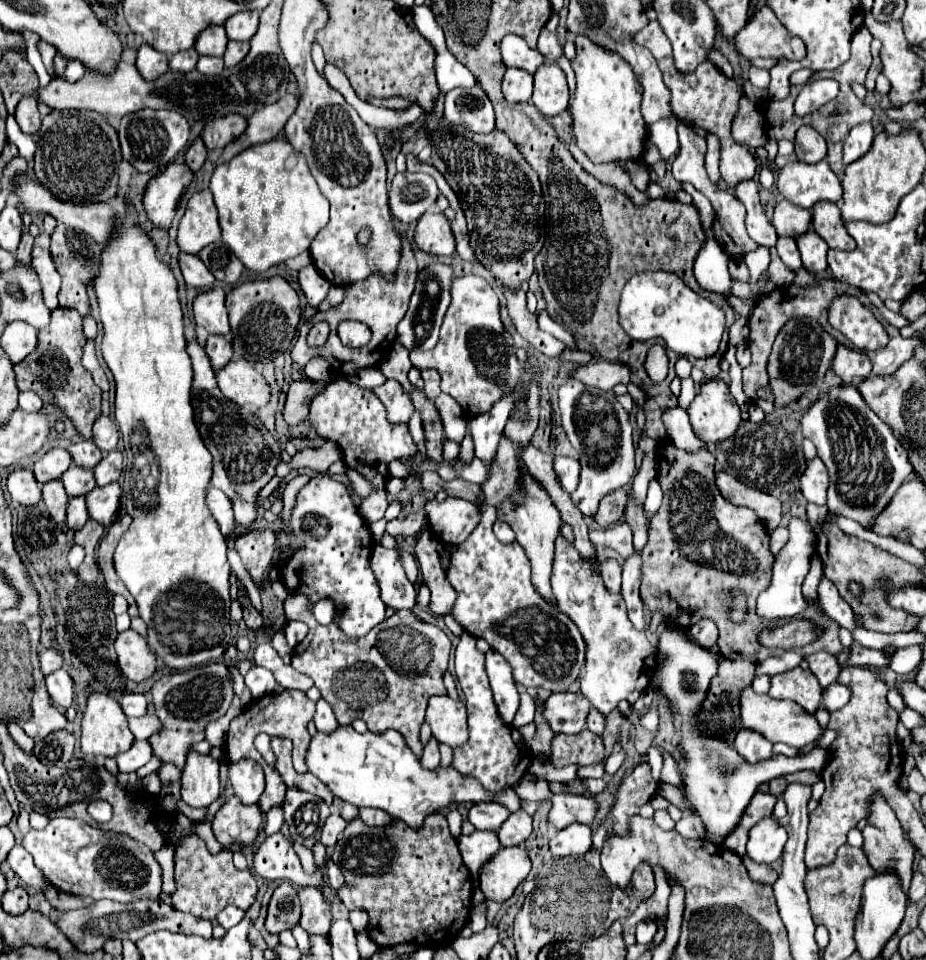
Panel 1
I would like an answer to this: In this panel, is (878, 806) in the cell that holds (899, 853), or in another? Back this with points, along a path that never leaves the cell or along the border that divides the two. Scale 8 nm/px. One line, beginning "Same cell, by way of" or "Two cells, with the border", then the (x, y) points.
Same cell, by way of (890, 830)

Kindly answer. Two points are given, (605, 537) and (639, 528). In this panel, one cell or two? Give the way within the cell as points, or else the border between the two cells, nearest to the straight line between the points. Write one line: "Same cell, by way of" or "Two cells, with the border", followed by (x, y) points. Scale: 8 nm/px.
Two cells, with the border (626, 525), (631, 527), (633, 545), (639, 553)

